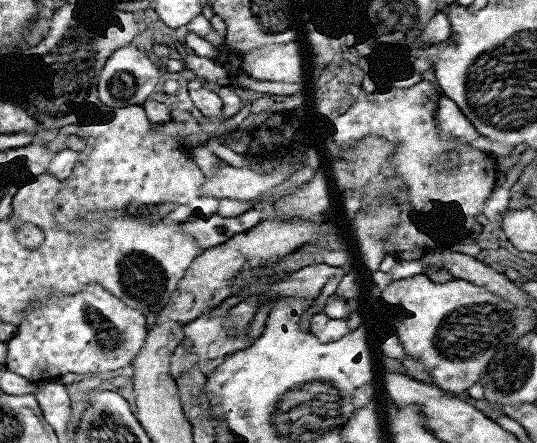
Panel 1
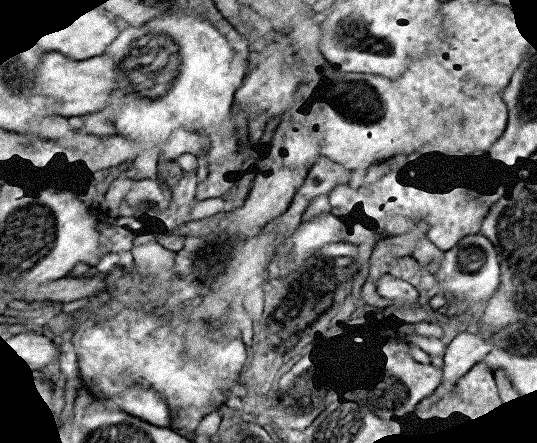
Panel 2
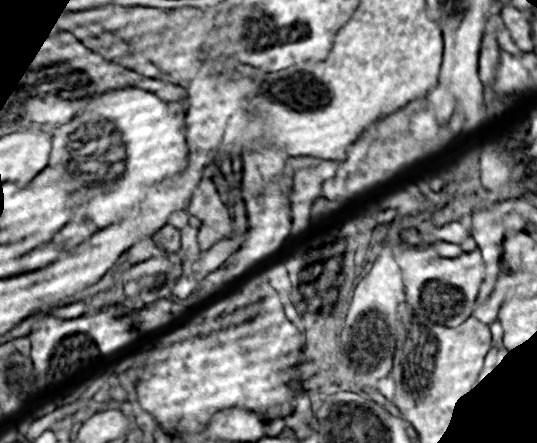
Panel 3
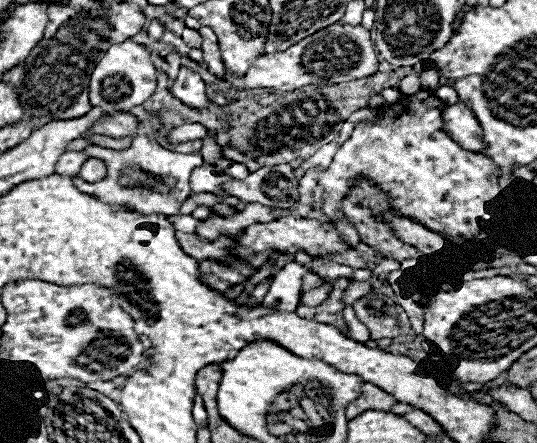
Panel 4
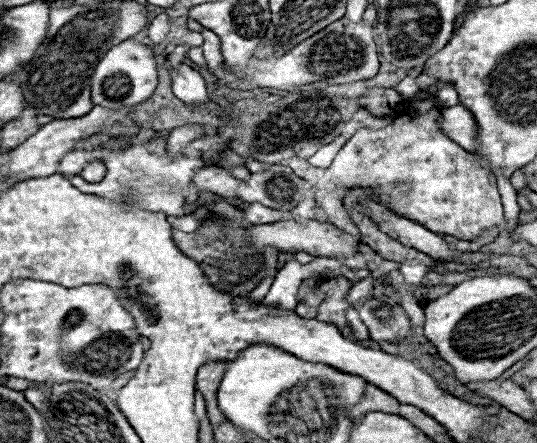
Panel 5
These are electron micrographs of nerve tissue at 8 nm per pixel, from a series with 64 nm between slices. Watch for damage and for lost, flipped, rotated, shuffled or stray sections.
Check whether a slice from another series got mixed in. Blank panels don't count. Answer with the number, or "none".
none

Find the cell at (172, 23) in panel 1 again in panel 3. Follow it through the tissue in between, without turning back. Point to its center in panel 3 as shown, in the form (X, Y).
(486, 231)

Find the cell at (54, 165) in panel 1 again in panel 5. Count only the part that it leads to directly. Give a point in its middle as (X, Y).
(75, 163)

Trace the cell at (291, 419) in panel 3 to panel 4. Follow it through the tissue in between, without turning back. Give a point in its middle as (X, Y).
(430, 80)

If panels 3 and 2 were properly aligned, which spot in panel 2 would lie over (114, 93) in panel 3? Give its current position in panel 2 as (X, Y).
(191, 22)

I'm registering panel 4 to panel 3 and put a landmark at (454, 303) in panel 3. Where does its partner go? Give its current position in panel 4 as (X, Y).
(246, 6)

